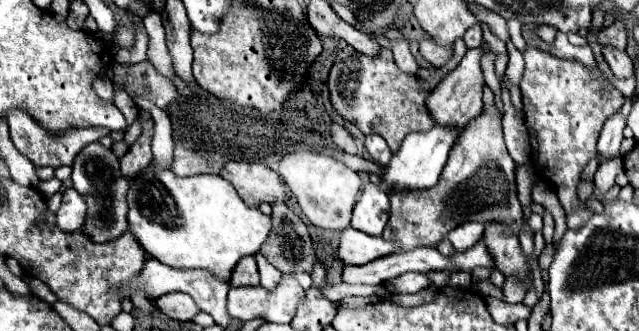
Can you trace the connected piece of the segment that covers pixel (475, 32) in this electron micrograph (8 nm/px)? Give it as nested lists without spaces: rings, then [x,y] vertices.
[[[479,24],[471,26],[471,28],[465,32],[463,40],[465,40],[467,48],[477,48],[477,44],[481,44],[481,42],[483,42],[483,38],[481,38],[481,26],[479,26]]]

